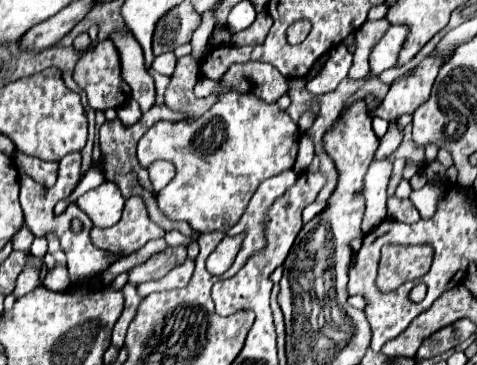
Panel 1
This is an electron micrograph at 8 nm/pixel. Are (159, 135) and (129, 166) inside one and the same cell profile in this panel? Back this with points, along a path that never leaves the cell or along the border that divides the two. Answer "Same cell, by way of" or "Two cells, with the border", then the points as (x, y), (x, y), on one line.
Two cells, with the border (147, 168), (143, 168), (137, 159), (137, 145), (142, 136), (148, 130), (151, 130), (156, 122), (179, 122), (186, 120)

